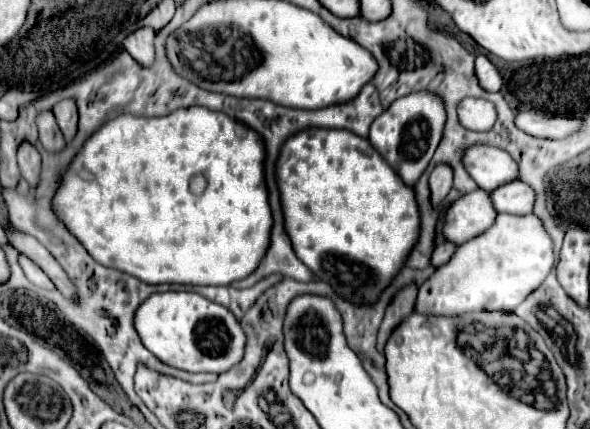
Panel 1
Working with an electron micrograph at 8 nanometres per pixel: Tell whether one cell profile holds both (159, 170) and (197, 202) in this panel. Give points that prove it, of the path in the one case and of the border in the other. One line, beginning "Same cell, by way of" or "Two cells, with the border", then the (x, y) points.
Same cell, by way of (180, 184), (190, 198)

